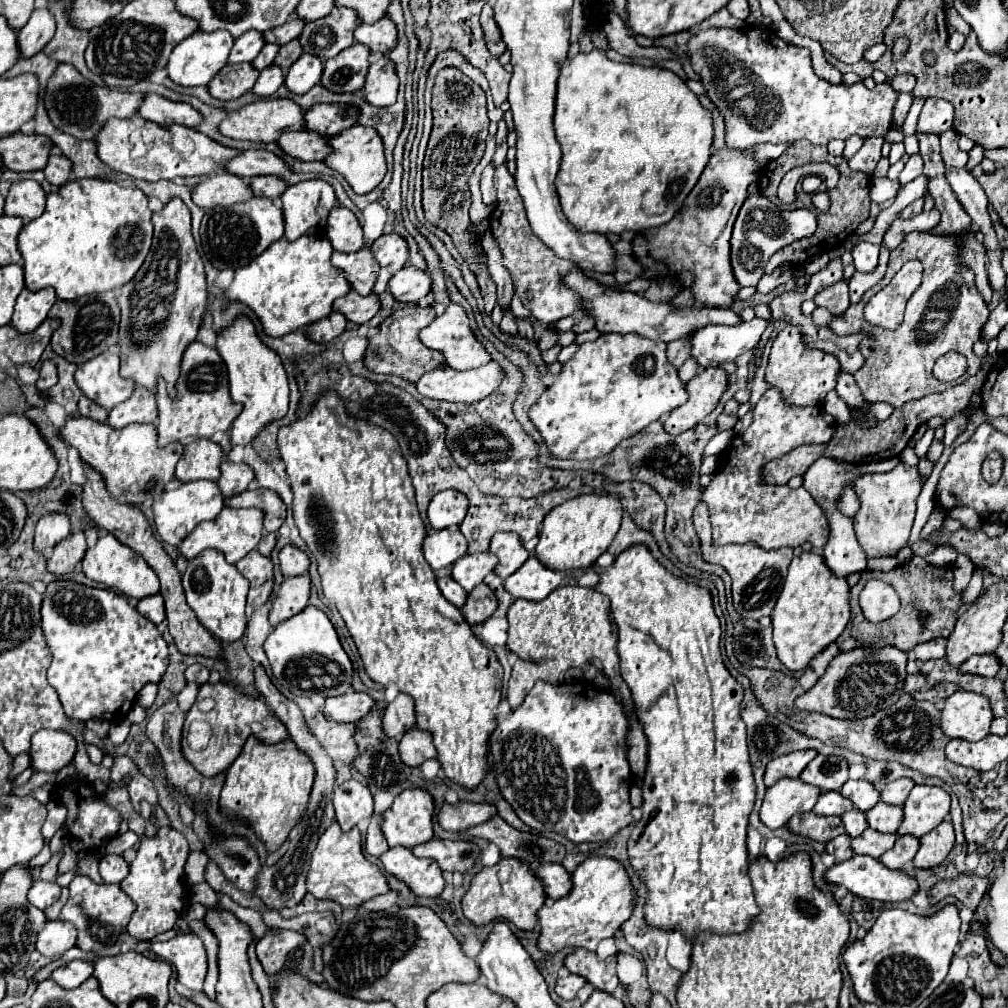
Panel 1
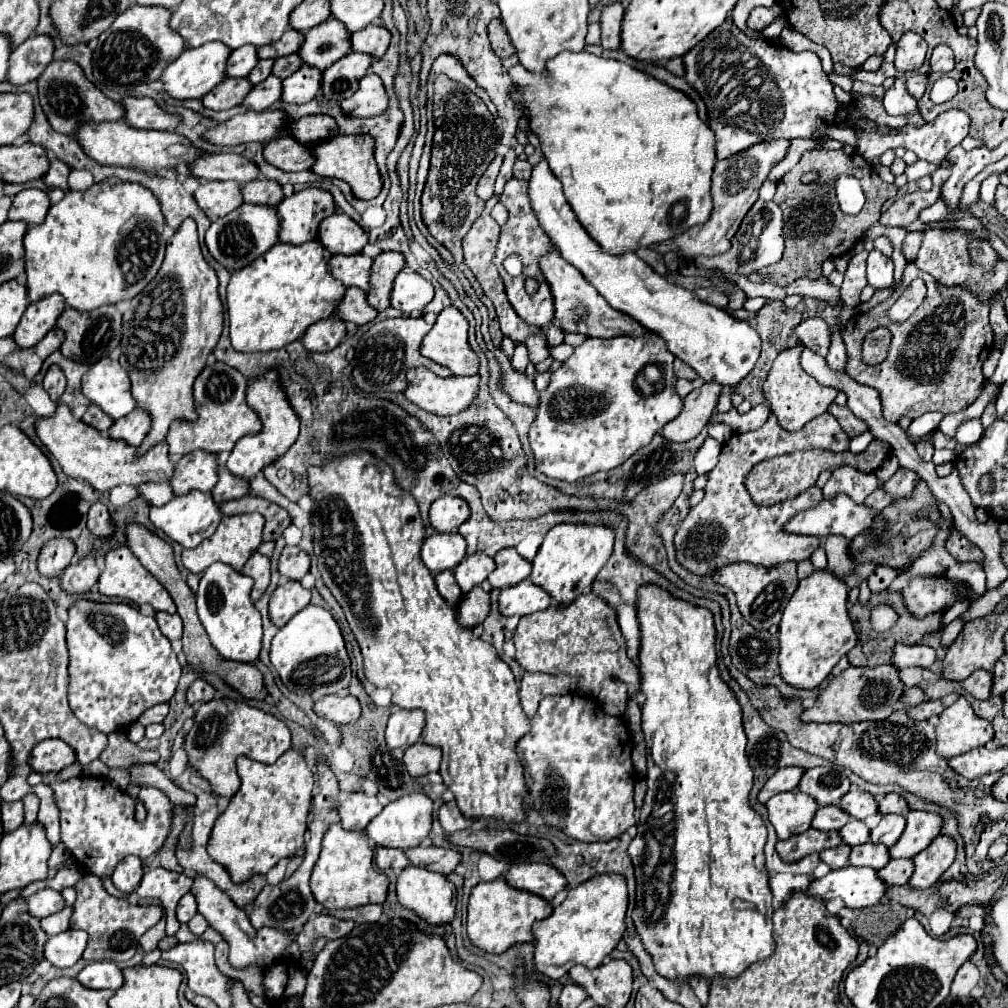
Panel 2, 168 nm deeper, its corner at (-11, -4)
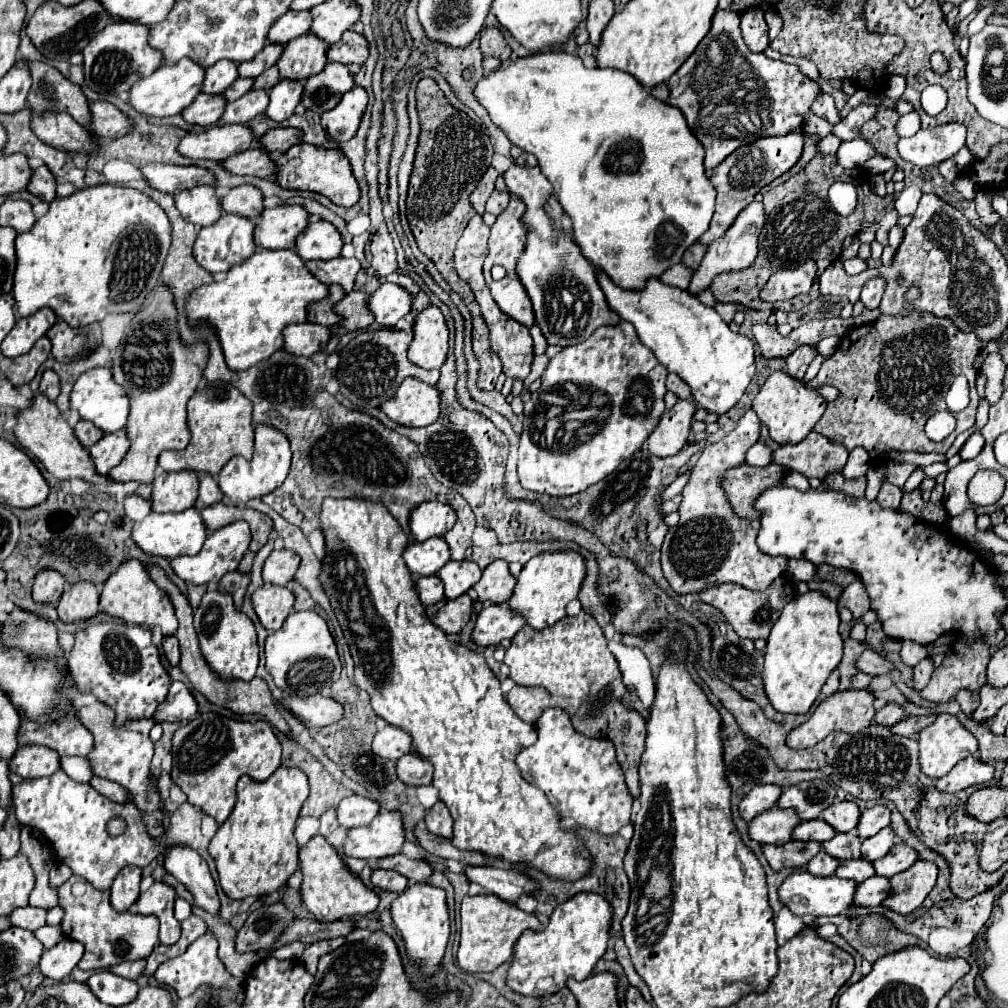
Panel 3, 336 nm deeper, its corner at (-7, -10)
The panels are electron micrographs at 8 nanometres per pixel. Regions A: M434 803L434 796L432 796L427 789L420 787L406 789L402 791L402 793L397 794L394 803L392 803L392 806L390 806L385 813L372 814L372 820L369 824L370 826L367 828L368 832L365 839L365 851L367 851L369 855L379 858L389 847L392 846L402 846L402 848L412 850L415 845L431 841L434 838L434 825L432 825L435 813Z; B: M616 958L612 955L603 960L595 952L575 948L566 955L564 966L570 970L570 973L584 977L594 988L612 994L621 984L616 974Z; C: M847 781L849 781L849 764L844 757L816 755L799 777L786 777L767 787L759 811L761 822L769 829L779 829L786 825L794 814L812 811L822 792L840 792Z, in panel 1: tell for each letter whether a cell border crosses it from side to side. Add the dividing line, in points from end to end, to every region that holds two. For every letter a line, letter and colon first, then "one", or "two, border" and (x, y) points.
A: two, border (383, 814), (381, 830), (389, 846)
B: one
C: two, border (798, 779), (813, 784), (823, 791)

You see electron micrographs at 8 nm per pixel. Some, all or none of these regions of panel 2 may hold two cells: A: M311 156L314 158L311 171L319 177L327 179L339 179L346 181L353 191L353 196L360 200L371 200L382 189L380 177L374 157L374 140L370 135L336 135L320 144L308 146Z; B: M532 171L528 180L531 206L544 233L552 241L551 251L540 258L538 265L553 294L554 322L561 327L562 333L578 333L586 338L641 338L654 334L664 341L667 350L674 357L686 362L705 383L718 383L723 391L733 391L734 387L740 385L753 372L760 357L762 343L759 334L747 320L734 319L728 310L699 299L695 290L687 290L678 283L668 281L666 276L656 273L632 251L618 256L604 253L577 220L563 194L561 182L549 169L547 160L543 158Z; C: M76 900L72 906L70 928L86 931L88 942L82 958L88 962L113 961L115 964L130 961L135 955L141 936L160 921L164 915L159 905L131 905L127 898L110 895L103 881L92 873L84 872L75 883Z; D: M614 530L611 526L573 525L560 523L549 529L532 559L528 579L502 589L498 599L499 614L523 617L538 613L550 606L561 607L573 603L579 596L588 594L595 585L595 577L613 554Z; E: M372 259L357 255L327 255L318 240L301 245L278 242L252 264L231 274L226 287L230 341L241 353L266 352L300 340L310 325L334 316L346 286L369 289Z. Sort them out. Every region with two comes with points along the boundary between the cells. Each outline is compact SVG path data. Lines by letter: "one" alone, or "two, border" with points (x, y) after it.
A: one
B: two, border (552, 244), (614, 308), (634, 318), (650, 333)
C: one
D: two, border (527, 580), (532, 581), (548, 594), (551, 605)
E: two, border (327, 255), (326, 265), (328, 271), (345, 286)

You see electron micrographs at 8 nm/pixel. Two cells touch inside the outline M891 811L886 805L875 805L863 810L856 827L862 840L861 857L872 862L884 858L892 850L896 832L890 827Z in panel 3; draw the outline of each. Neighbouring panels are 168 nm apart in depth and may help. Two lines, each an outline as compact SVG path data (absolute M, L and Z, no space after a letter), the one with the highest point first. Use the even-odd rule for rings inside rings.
M875 805L871 809L863 810L856 827L856 833L861 840L877 834L884 827L890 826L891 811L886 805Z
M884 827L877 834L862 840L861 857L872 862L884 858L892 850L897 841L896 832L890 827Z

